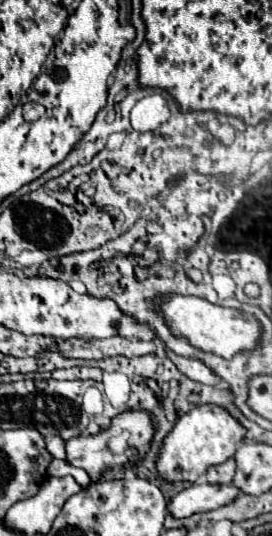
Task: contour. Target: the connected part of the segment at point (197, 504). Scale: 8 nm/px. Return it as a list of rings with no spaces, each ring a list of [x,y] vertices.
[[[196,482],[192,486],[186,486],[182,492],[178,492],[170,500],[170,512],[176,518],[184,518],[184,516],[190,516],[196,512],[210,512],[220,506],[226,506],[238,494],[240,494],[240,490],[236,490],[236,486],[232,486],[232,484],[212,486],[208,482],[200,482],[200,484]]]

